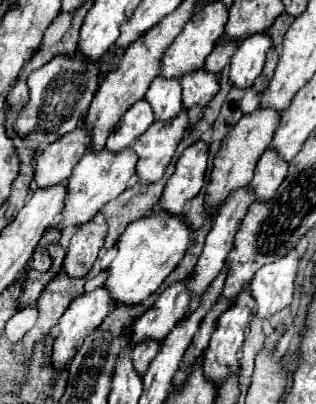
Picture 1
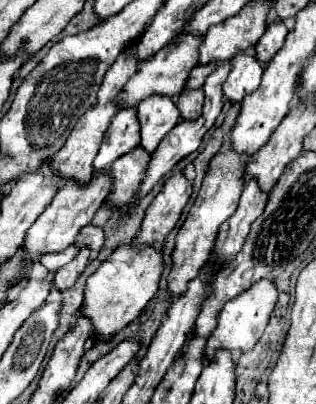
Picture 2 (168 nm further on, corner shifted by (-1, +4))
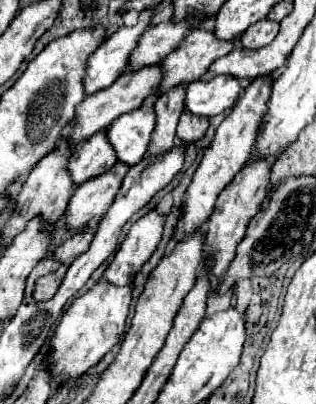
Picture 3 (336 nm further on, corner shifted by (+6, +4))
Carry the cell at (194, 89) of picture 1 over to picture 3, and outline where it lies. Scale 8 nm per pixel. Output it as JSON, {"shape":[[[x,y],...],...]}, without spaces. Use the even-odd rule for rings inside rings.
{"shape":[[[189,112],[181,114],[179,118],[179,124],[177,124],[177,136],[183,140],[183,142],[195,142],[195,140],[201,140],[207,132],[207,126],[209,126],[209,120],[207,118],[201,118],[201,116],[193,116]]]}

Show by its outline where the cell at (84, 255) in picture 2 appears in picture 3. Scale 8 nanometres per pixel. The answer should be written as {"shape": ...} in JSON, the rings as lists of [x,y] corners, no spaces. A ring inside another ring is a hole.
{"shape":[[[61,266],[57,272],[51,272],[51,274],[43,276],[43,278],[37,278],[31,298],[33,298],[35,302],[51,300],[51,298],[55,296],[55,290],[59,290],[63,276],[65,276],[65,266]]]}

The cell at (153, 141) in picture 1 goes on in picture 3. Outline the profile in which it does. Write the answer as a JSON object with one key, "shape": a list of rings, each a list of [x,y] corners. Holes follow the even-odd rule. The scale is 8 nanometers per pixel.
{"shape":[[[117,162],[111,170],[93,178],[75,188],[73,198],[69,200],[69,208],[65,210],[65,228],[67,230],[81,230],[91,220],[103,218],[117,196],[121,182],[127,174],[129,166]]]}

